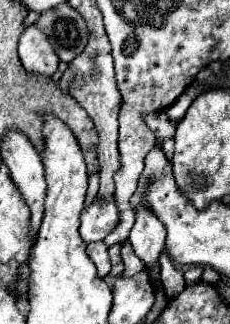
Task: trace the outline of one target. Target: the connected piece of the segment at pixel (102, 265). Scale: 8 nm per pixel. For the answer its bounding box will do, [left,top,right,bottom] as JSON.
[86,241,110,277]

